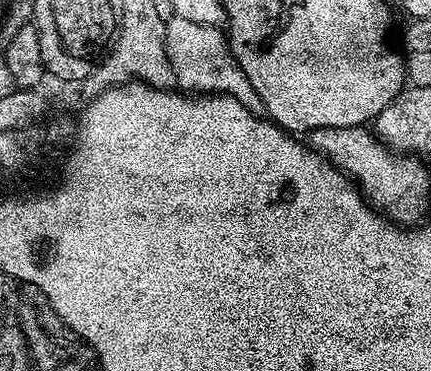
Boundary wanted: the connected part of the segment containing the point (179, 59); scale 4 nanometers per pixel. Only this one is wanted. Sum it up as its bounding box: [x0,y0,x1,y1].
[165,16,265,114]

